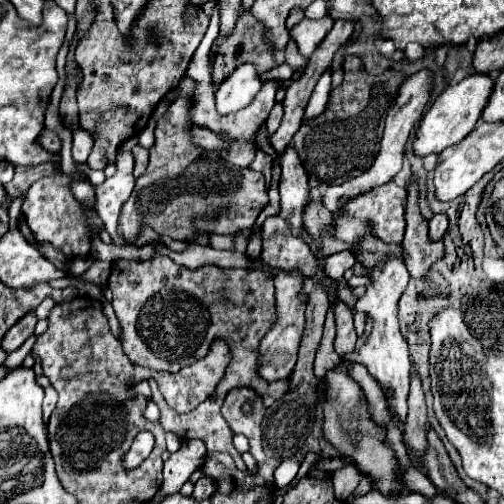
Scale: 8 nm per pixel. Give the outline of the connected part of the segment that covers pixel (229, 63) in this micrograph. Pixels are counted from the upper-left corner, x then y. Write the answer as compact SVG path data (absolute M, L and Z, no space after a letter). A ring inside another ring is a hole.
M242 13L234 31L216 49L212 61L212 83L218 87L240 63L252 63L256 73L262 75L274 67L274 55L264 41L264 29L254 21L254 15Z

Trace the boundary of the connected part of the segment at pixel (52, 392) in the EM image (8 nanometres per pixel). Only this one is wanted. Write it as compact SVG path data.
M46 387L44 389L44 421L48 421L52 409L56 407L56 399L58 399L58 393L54 387Z

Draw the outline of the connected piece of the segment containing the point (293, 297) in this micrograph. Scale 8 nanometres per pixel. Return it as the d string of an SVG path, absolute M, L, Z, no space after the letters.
M282 271L274 277L274 289L276 289L276 321L272 329L266 333L266 337L260 341L260 355L258 355L258 369L256 373L266 379L268 383L288 379L294 365L296 365L296 353L300 347L300 339L306 325L306 303L300 299L302 285L304 285L304 273L302 271Z

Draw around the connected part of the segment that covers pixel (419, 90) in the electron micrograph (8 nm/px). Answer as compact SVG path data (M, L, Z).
M420 71L420 73L412 75L408 81L402 83L402 89L398 91L396 103L394 103L394 107L388 111L386 129L384 129L384 135L382 135L382 141L380 141L380 151L378 151L374 163L372 163L362 175L358 175L356 179L350 179L350 181L346 181L346 183L342 183L342 185L330 185L330 187L326 189L324 207L326 207L328 211L332 211L334 215L338 215L338 213L342 213L342 207L344 207L350 199L354 199L354 197L358 197L358 195L362 195L362 193L366 193L366 191L372 191L372 189L388 183L390 179L394 179L394 175L402 169L404 145L406 145L406 141L408 141L408 137L410 137L410 131L414 129L414 125L416 125L416 123L420 121L420 117L422 117L422 111L424 111L424 107L426 107L426 103L428 103L428 99L430 99L430 89L432 89L432 73L430 73L430 71Z

